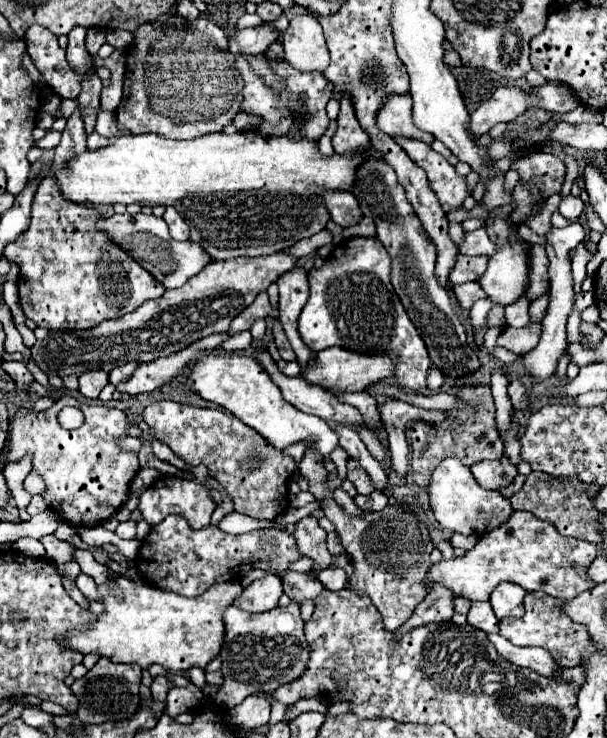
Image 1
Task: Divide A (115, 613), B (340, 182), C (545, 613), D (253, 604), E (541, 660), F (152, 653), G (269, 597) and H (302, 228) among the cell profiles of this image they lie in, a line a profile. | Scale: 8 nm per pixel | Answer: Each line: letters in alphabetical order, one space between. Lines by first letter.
A F
B H
C
D G
E

